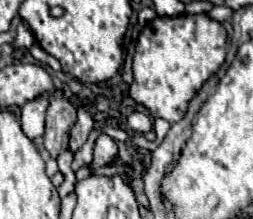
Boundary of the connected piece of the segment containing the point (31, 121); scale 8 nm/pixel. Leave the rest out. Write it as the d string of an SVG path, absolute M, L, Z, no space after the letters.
M36 98L32 102L26 102L20 108L20 124L22 124L22 132L30 139L35 139L44 134L46 110L48 108L48 100L46 98Z

